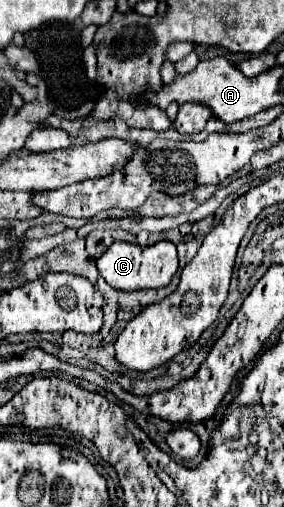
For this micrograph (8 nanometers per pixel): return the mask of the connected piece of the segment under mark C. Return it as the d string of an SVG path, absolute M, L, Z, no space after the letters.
M163 240L145 248L127 242L113 242L109 250L97 260L97 268L105 282L117 290L133 292L141 288L163 288L177 272L177 248L175 244Z

